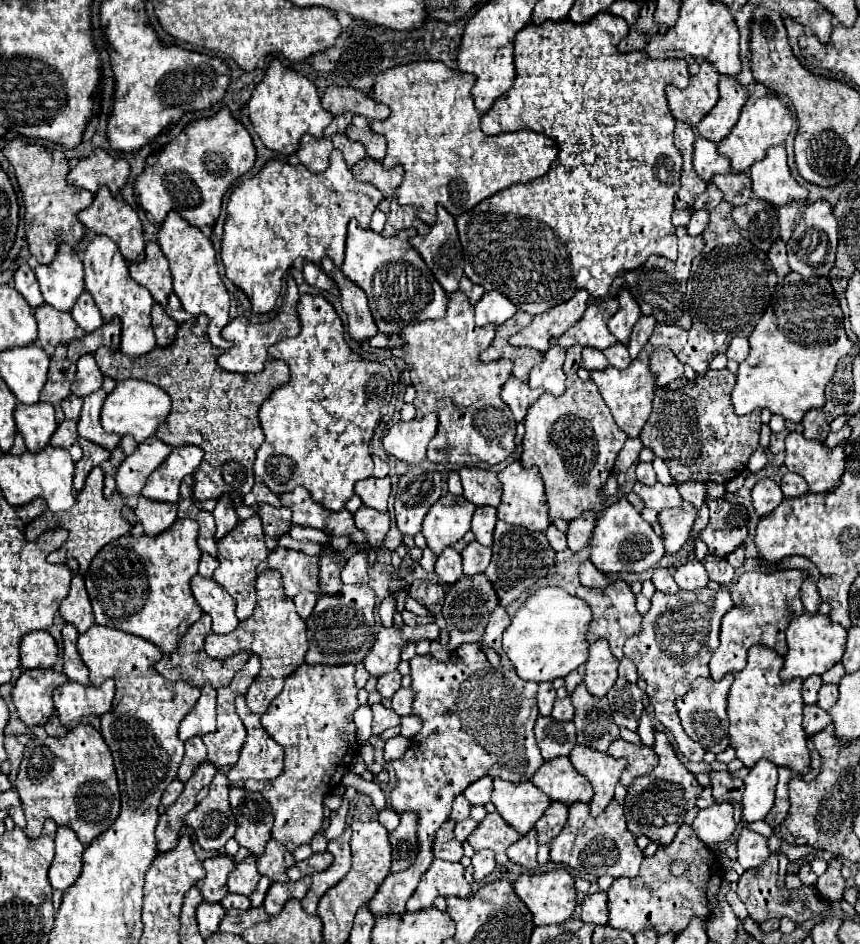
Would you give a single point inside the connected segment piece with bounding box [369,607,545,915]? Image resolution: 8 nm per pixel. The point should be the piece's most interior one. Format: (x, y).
(477, 719)

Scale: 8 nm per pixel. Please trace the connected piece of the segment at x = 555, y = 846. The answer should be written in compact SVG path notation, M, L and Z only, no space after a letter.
M615 799L599 817L591 817L587 803L573 803L569 805L567 827L551 841L551 861L565 863L581 875L635 877L643 861L643 851L637 847L635 835L627 829L623 807Z

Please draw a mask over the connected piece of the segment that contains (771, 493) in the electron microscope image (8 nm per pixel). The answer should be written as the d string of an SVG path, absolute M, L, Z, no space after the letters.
M763 477L755 483L751 497L753 497L753 507L759 513L759 517L765 517L781 503L783 493L781 493L779 485L773 479Z

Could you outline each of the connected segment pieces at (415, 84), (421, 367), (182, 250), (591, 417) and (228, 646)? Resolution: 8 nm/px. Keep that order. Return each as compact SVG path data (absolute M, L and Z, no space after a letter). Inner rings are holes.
M407 63L403 67L391 67L391 71L383 71L383 75L377 75L377 81L373 85L373 99L387 103L391 109L391 115L385 121L371 121L371 129L387 139L387 155L383 159L383 167L391 169L397 163L403 165L405 179L395 191L397 201L415 205L419 209L419 219L429 225L435 223L437 205L443 205L451 215L465 213L479 201L513 183L527 183L545 175L557 157L555 141L537 131L523 129L487 137L479 127L481 115L471 99L473 83L473 75L453 71L445 63Z
M453 291L449 297L447 313L443 319L429 319L423 323L413 323L401 331L401 339L405 341L399 349L392 349L392 353L404 359L411 373L413 387L417 397L413 401L417 409L417 417L425 413L437 413L439 427L437 435L431 439L427 447L427 459L435 463L463 463L475 465L485 461L489 465L505 461L515 449L515 419L509 407L499 399L501 385L511 377L511 361L499 359L491 363L483 363L479 355L489 347L495 337L495 325L479 327L473 321L473 305L463 291Z
M171 211L167 215L157 235L159 235L157 241L161 245L161 251L171 263L173 291L179 297L183 309L195 317L205 313L209 317L209 329L207 329L209 341L221 349L231 347L231 341L221 337L221 329L229 323L229 293L217 273L213 243L197 227L189 225L177 211Z
M577 379L563 395L555 397L551 393L543 393L533 405L531 411L527 411L525 419L525 437L523 437L523 455L521 463L523 467L539 467L543 481L545 481L545 495L549 503L549 517L551 519L577 519L583 511L603 511L605 503L601 497L597 497L597 489L603 487L607 477L613 471L617 453L621 451L623 443L627 441L627 435L615 427L615 421L611 419L611 411L607 411L607 405L603 403L603 397L599 395L595 383Z
M275 569L263 571L257 577L255 589L257 589L257 607L255 607L253 615L249 619L241 621L235 627L235 631L231 631L227 635L209 633L205 639L205 653L215 659L223 659L223 657L229 657L239 651L257 653L261 657L261 671L245 695L247 707L251 711L255 711L257 715L261 715L263 711L267 711L267 707L275 699L275 695L283 689L283 681L287 679L287 675L291 675L295 671L295 667L299 667L305 661L307 635L305 635L305 621L297 615L293 601L287 599L287 595L283 593L283 579L281 579L279 571L275 571Z

